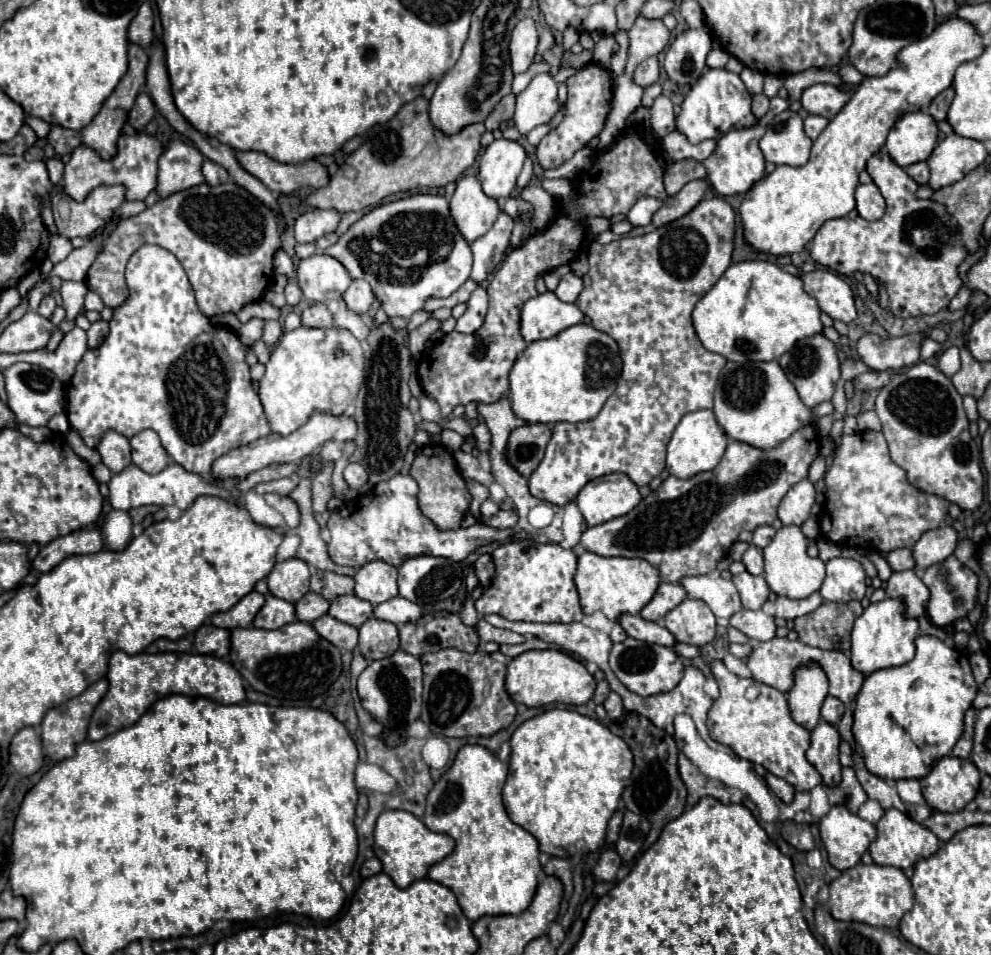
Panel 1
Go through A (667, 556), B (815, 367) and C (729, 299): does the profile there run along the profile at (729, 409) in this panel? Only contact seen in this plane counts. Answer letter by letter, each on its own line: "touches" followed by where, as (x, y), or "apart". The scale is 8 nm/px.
A: touches (774, 445)
B: touches (793, 385)
C: touches (752, 360)

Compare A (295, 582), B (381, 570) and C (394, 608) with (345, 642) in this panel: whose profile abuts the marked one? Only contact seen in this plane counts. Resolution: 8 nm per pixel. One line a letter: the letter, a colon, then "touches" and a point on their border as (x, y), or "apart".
A: apart
B: apart
C: apart

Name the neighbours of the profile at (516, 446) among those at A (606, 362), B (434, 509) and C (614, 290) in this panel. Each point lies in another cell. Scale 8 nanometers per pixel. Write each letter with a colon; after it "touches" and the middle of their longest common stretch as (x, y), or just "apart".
A: touches (539, 422)
B: apart
C: touches (544, 453)

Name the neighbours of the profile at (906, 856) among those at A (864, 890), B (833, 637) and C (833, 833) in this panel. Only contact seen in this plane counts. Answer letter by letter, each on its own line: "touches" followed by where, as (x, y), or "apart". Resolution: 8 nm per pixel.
A: touches (889, 865)
B: apart
C: touches (875, 837)

